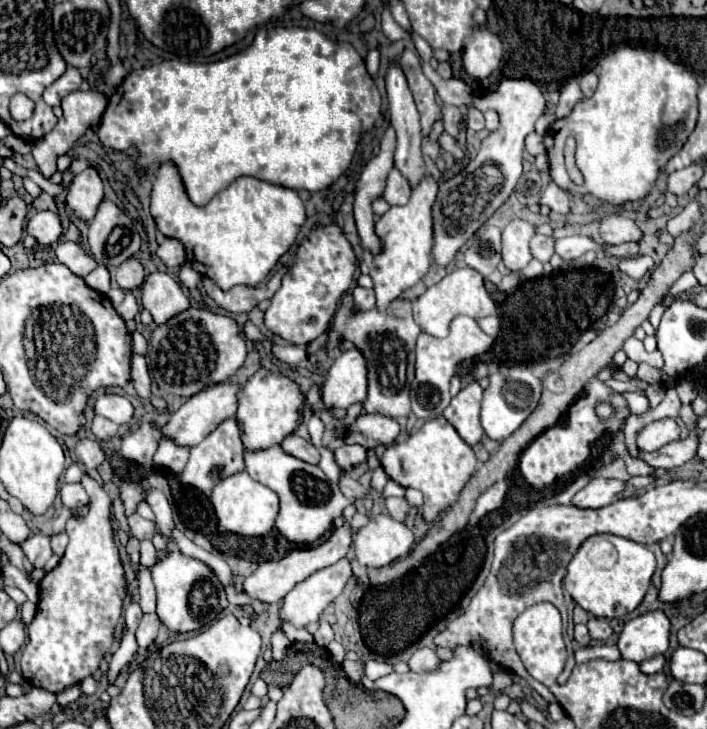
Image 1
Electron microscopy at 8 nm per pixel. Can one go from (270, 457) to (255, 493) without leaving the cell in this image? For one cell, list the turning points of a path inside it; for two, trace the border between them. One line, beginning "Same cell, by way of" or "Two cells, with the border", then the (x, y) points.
Two cells, with the border (245, 471), (249, 473), (253, 480), (264, 484), (267, 488), (271, 488), (273, 492), (277, 493), (280, 500), (280, 510), (274, 527)

